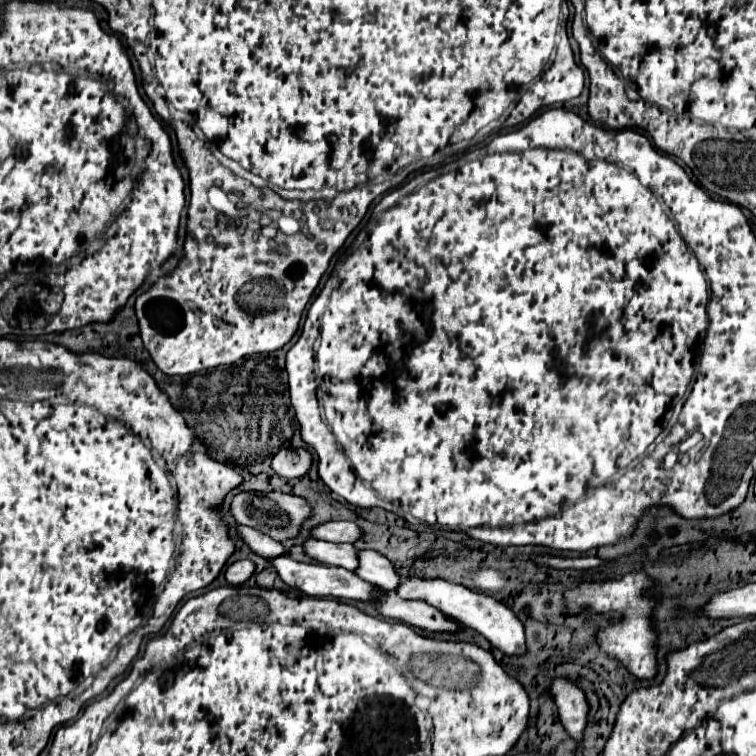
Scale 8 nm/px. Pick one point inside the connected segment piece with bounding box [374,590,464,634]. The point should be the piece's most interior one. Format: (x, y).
(416, 613)

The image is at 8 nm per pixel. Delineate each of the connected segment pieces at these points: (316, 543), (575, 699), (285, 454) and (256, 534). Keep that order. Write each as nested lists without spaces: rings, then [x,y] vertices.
[[[310,538],[306,540],[304,546],[306,546],[306,554],[312,560],[318,560],[328,566],[340,566],[350,572],[356,572],[358,568],[358,550],[354,548],[354,544],[334,544],[334,542]]]
[[[558,678],[552,684],[552,696],[556,700],[558,712],[560,712],[560,720],[566,728],[566,732],[580,740],[582,732],[586,728],[586,716],[588,716],[588,702],[584,692],[574,686],[572,682]]]
[[[280,448],[272,458],[272,468],[282,478],[300,478],[312,466],[312,454],[306,448]]]
[[[238,526],[238,532],[244,538],[244,542],[250,546],[250,550],[254,550],[256,554],[260,554],[264,558],[286,556],[286,548],[280,542],[262,534],[260,530],[254,530],[254,528],[248,528],[248,526]]]

